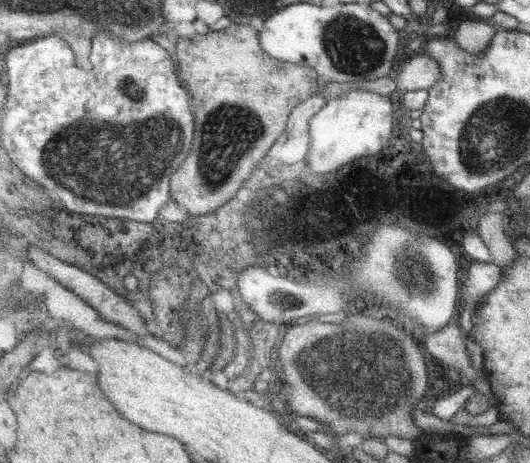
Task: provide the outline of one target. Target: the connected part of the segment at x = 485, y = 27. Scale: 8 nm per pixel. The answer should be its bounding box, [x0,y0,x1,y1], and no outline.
[451,20,495,56]

